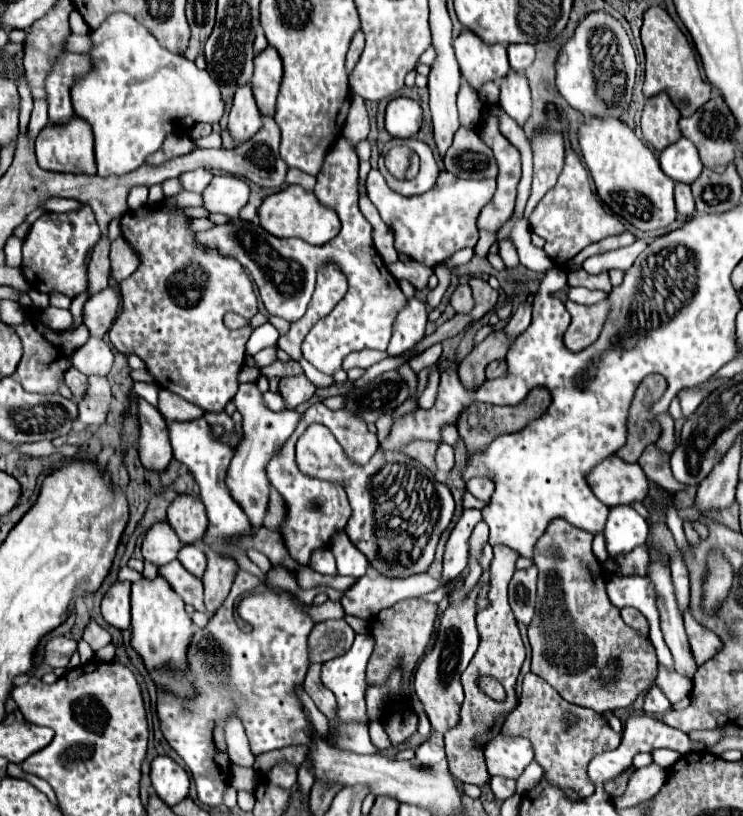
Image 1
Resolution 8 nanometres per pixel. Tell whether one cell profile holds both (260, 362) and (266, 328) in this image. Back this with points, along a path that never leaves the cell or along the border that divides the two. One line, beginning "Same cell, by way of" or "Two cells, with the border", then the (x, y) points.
Two cells, with the border (253, 356), (259, 353), (259, 351), (266, 349), (267, 347), (276, 346)

